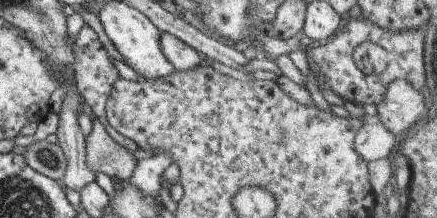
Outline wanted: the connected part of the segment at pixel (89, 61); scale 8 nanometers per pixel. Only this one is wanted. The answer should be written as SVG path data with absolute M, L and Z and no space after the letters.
M82 25L80 31L78 31L75 41L72 45L72 53L74 53L74 61L72 61L72 70L74 71L74 83L78 92L80 92L81 97L86 102L86 105L90 107L94 116L102 123L104 131L110 135L110 139L114 143L118 143L120 147L128 149L130 152L136 151L136 143L132 143L130 139L122 137L118 132L114 131L112 127L108 125L108 121L105 117L104 107L106 106L106 101L108 100L108 95L110 95L110 89L112 89L112 83L118 79L119 75L114 69L114 65L110 63L108 55L104 49L102 49L100 43L98 42L98 37L96 33L88 27L88 25Z

